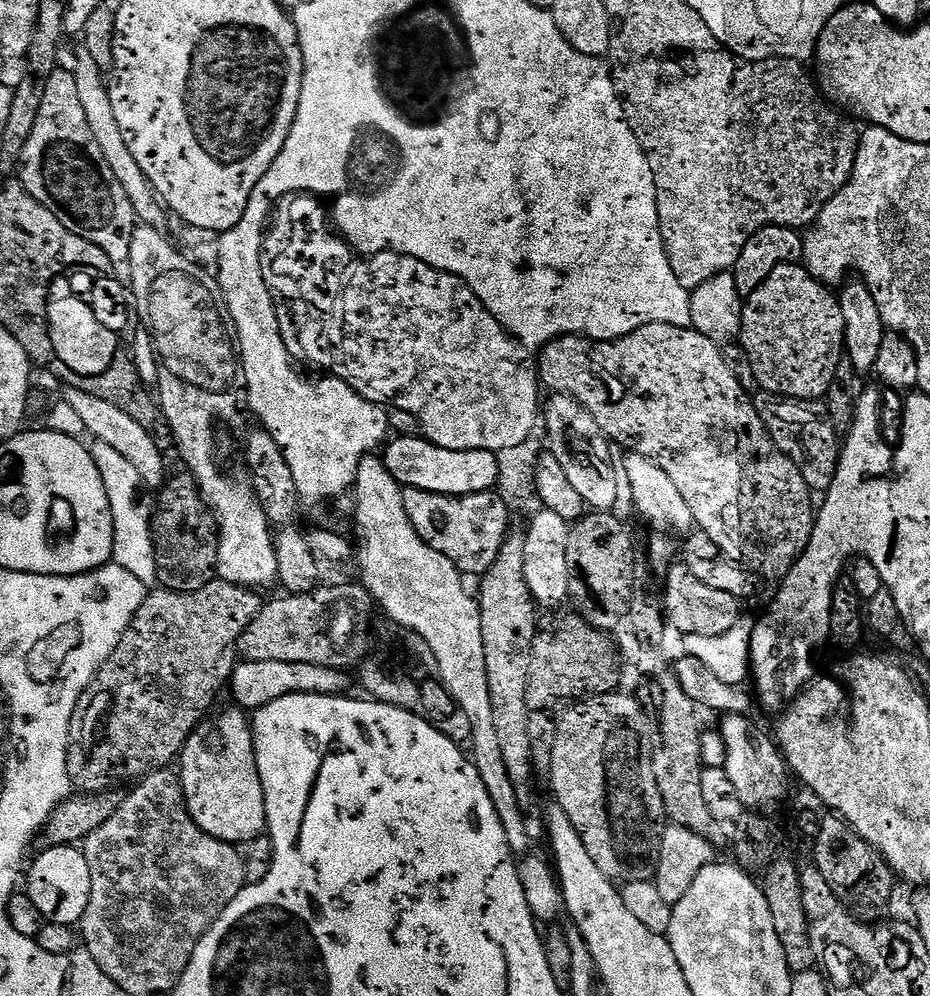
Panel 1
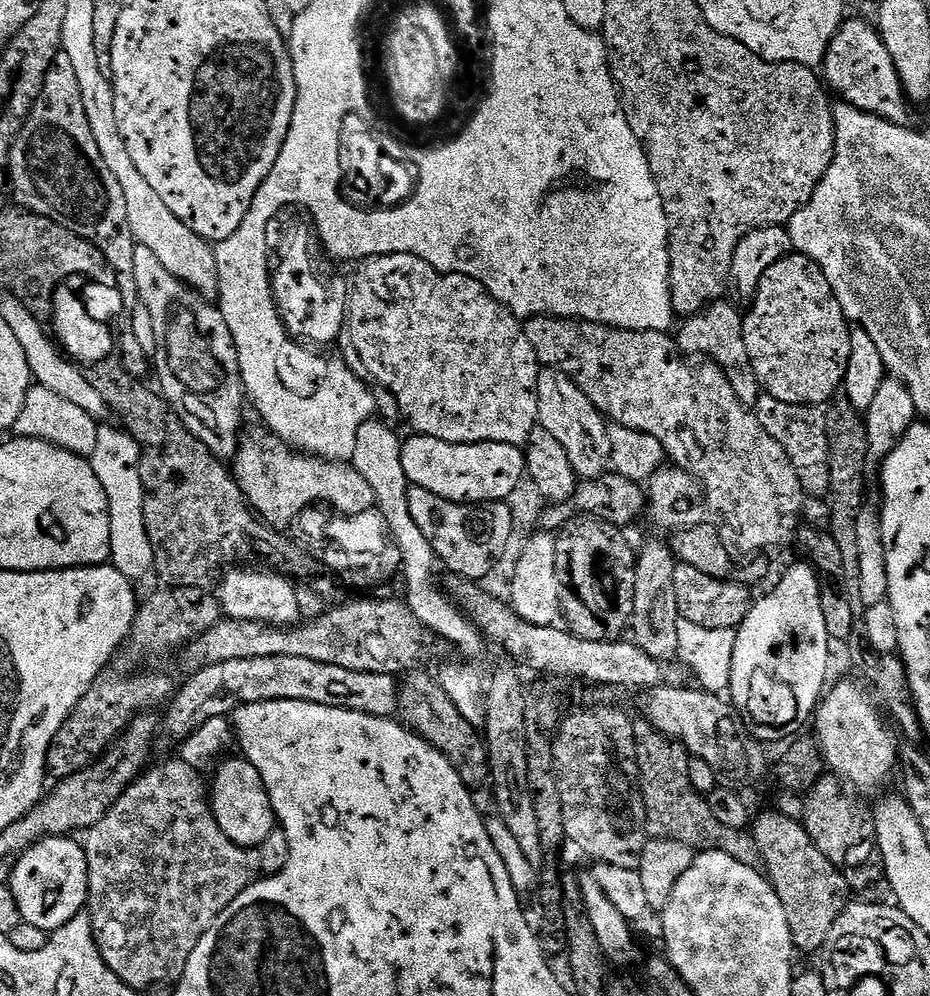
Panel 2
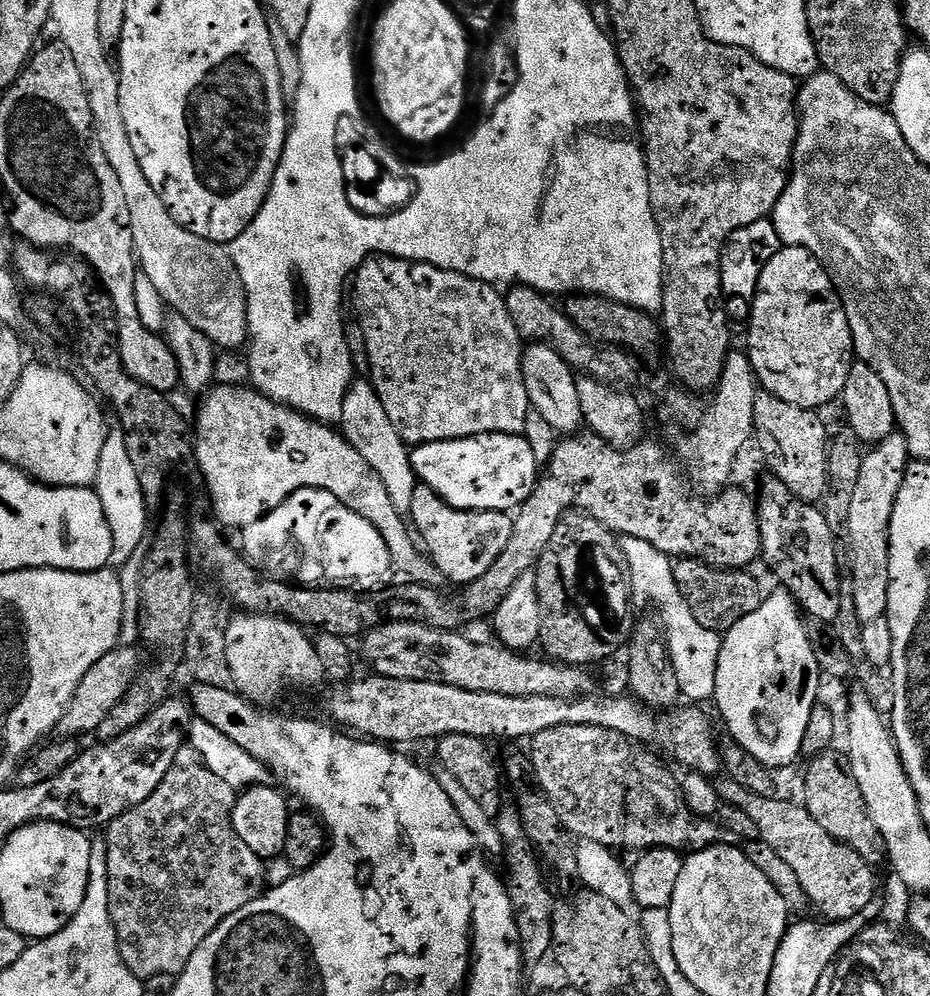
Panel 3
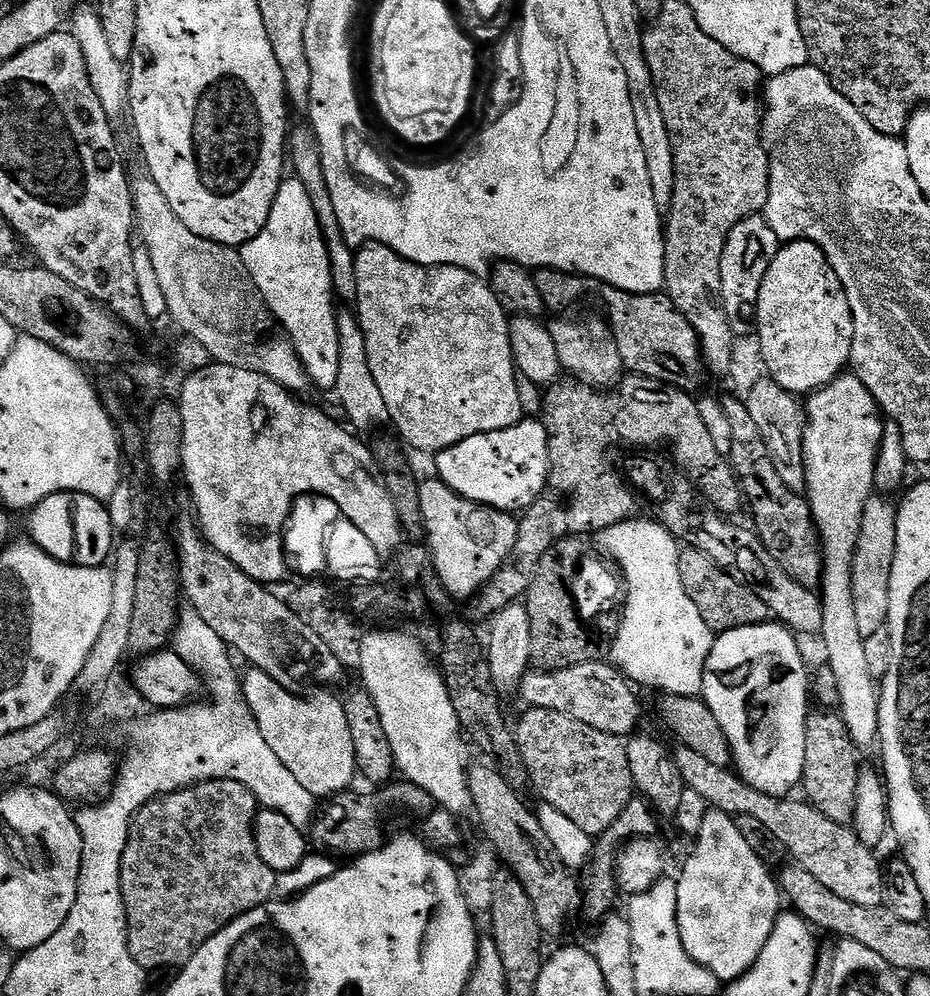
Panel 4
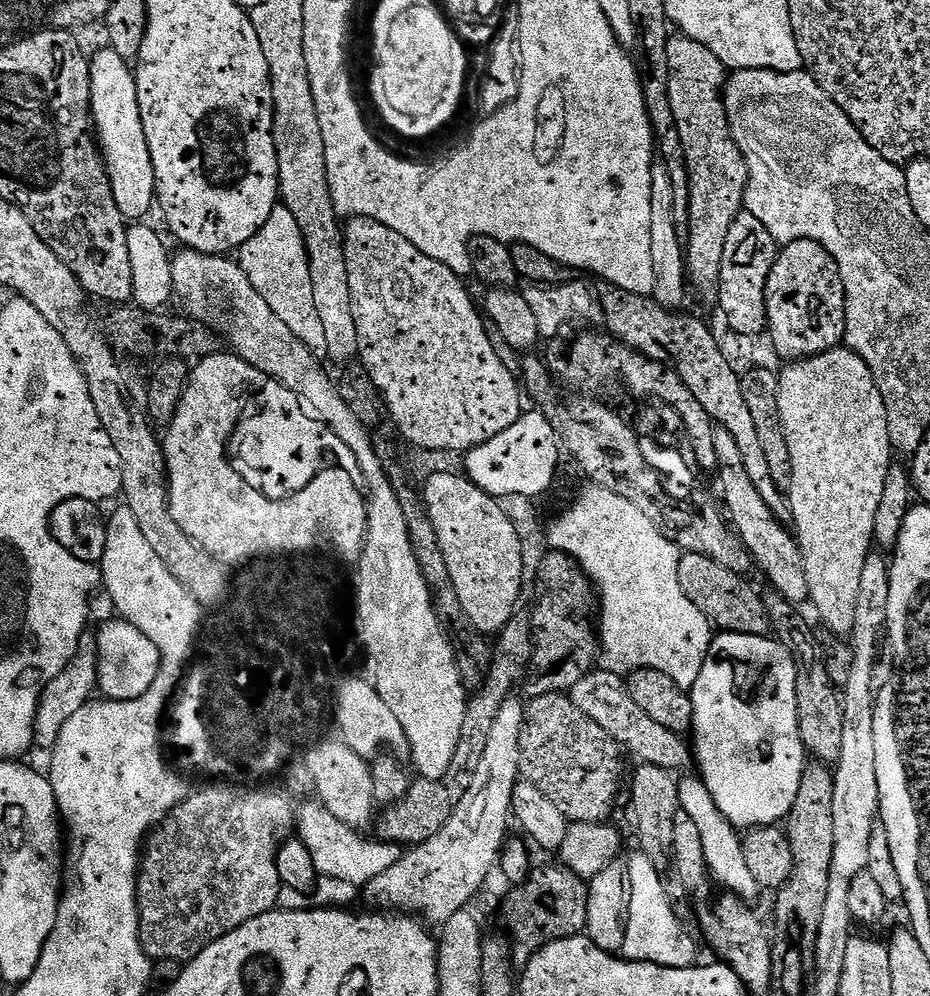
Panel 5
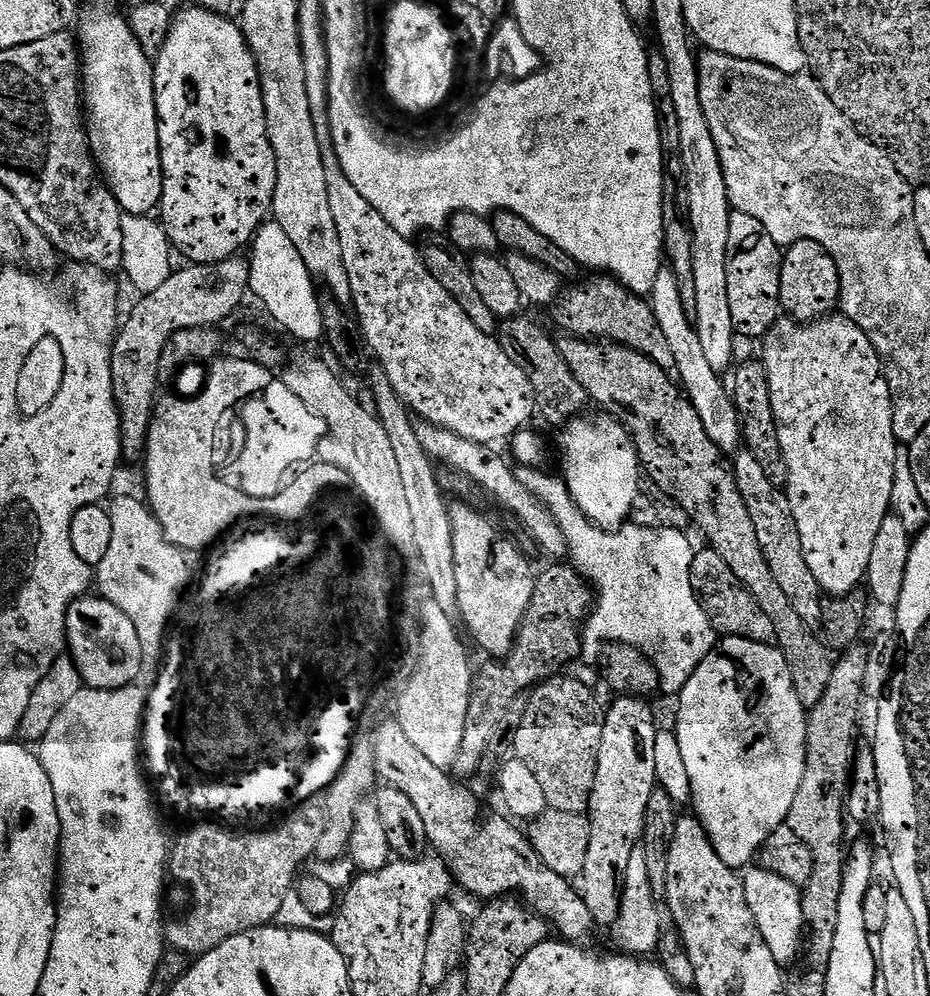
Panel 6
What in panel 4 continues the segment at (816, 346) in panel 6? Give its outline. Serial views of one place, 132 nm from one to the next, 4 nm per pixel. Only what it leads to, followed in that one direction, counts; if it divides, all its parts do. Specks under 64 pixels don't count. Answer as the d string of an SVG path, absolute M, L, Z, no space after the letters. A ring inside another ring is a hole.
M841 374L834 382L830 382L825 388L819 388L817 392L811 393L806 400L806 419L804 422L804 465L806 466L806 486L804 492L812 517L816 523L816 532L820 535L820 551L824 553L824 573L820 579L820 587L818 595L822 602L822 630L820 636L824 640L824 652L828 655L826 664L831 671L834 672L835 679L838 682L838 691L841 694L841 704L838 709L843 716L846 726L850 730L850 738L856 743L857 749L864 750L877 743L880 739L880 697L878 695L878 682L870 674L870 665L866 663L866 646L864 645L864 635L858 626L858 622L854 615L854 590L852 589L852 567L854 566L854 554L858 546L858 530L862 530L862 510L866 508L866 502L874 494L876 487L876 459L878 458L878 450L882 434L884 433L885 421L882 419L880 405L870 394L870 390L866 390L866 386L862 386L862 382L856 376L851 374Z

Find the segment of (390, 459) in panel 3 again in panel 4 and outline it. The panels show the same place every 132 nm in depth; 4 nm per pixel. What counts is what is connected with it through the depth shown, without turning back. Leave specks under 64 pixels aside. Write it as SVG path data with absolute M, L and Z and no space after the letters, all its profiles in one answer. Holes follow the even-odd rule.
M352 310L337 311L336 325L338 326L338 382L334 395L340 399L340 404L348 415L347 423L357 433L365 434L364 432L370 431L371 428L380 428L383 424L389 423L386 402L382 402L378 382L374 382L374 373L370 370L370 358L366 358L366 338L362 334L359 317Z

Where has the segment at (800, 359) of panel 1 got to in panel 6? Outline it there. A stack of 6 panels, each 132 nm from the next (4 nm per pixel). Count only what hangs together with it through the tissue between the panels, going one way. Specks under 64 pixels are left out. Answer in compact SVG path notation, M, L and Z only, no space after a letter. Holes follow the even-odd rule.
M813 240L787 245L780 271L780 306L797 322L820 320L835 313L840 303L840 275L834 258Z

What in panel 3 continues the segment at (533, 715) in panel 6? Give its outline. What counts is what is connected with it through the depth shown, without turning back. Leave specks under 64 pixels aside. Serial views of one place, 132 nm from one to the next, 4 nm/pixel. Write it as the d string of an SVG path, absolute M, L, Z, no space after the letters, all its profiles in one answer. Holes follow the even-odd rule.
M563 724L542 730L537 736L531 737L531 744L530 759L536 771L536 781L546 794L550 806L558 810L558 818L564 823L565 830L580 840L598 842L602 846L615 849L624 834L624 784L628 781L628 764L634 755L633 745L614 730L577 724Z

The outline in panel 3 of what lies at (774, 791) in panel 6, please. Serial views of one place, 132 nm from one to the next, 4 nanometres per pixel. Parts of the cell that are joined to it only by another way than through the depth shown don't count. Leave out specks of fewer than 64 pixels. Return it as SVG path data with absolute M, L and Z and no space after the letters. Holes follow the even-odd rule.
M787 590L779 591L773 596L765 595L758 610L746 614L734 627L723 633L714 697L714 705L716 704L728 727L728 736L771 770L784 768L801 759L802 738L805 737L811 711L817 704L818 678L821 672L818 658L814 658L814 650L810 646L805 617L796 599Z

